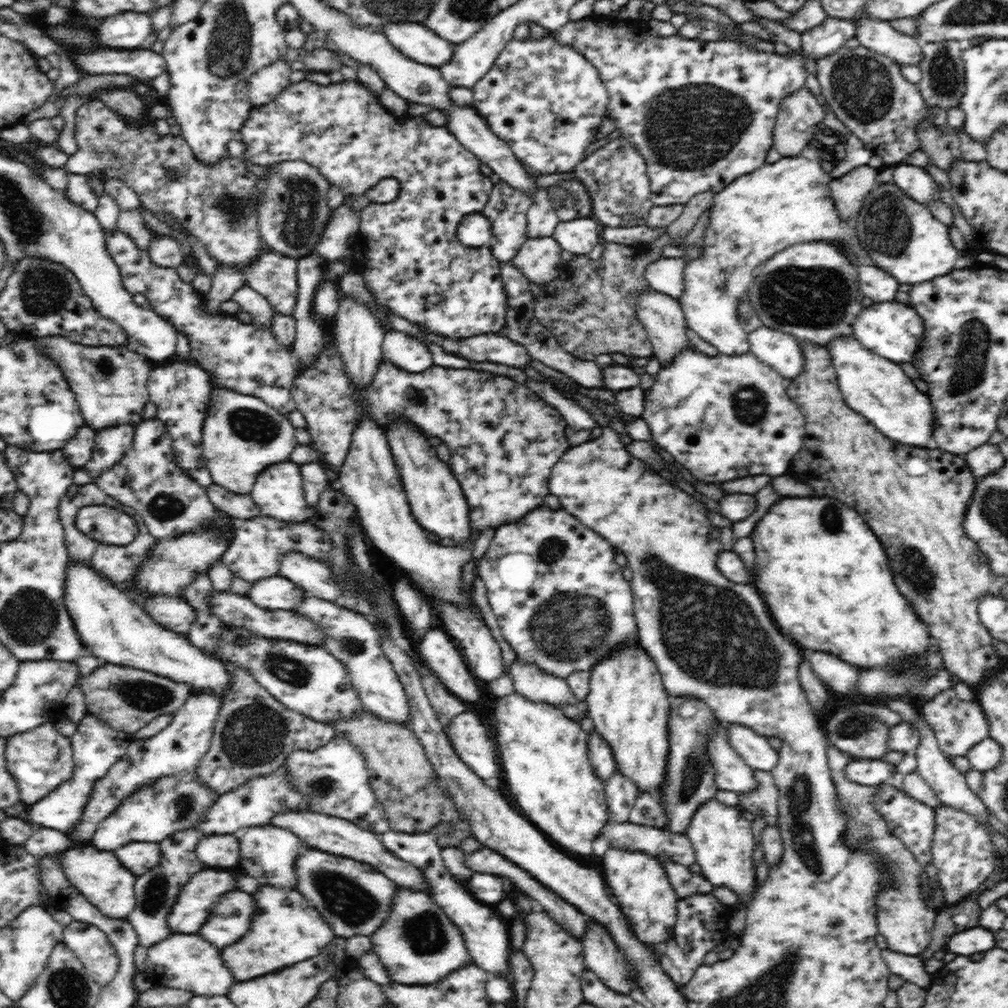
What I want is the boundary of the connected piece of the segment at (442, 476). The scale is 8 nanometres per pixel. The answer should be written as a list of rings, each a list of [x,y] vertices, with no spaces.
[[[397,420],[392,427],[385,430],[385,438],[393,450],[394,461],[397,462],[411,513],[416,521],[426,532],[434,534],[444,543],[470,546],[469,536],[473,534],[473,527],[466,496],[451,468],[437,456],[429,438],[420,435],[413,426],[408,426],[403,420]]]

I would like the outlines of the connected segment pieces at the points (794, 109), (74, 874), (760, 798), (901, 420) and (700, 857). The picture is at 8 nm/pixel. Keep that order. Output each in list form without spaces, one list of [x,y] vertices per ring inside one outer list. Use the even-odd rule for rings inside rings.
[[[802,88],[780,102],[773,130],[773,148],[780,156],[800,156],[804,146],[814,141],[814,132],[824,120],[816,95]]]
[[[91,844],[66,849],[59,856],[61,869],[66,878],[77,888],[90,902],[96,906],[100,913],[112,919],[127,919],[134,911],[134,876],[116,858],[115,851],[98,850]]]
[[[753,769],[757,787],[749,794],[737,793],[738,804],[748,812],[764,817],[766,824],[778,826],[778,789],[773,776],[761,770]]]
[[[854,337],[832,339],[829,349],[837,383],[849,407],[865,416],[870,424],[893,442],[929,448],[934,445],[936,412],[929,396],[918,391],[901,365],[866,350]]]
[[[715,798],[700,804],[692,816],[692,820],[684,833],[692,843],[695,862],[701,868],[701,875],[710,881],[713,888],[726,886],[736,892],[739,901],[748,901],[748,896],[755,893],[756,866],[752,859],[754,852],[754,833],[751,822],[742,818],[740,810],[726,808],[716,802]]]

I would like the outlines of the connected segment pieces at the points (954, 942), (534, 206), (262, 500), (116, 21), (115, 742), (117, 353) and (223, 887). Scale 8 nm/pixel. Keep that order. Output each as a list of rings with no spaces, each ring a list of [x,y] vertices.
[[[970,928],[970,930],[964,930],[964,932],[958,932],[950,938],[950,942],[946,944],[946,948],[949,952],[953,952],[958,956],[969,957],[976,952],[986,952],[987,950],[994,949],[994,934],[988,932],[987,929]]]
[[[538,188],[527,212],[527,238],[553,236],[560,220],[547,195],[547,188]]]
[[[287,461],[274,464],[257,476],[256,483],[249,493],[256,503],[261,516],[276,520],[307,521],[310,517],[302,483],[300,465]]]
[[[124,12],[100,21],[98,38],[106,49],[138,49],[152,32],[148,13]]]
[[[86,714],[75,733],[70,737],[73,748],[73,775],[65,782],[62,782],[54,791],[50,791],[48,796],[38,802],[27,805],[24,811],[25,820],[39,824],[39,826],[56,829],[65,835],[69,835],[78,824],[85,804],[90,798],[94,783],[102,778],[107,770],[118,762],[122,755],[125,755],[128,743],[132,740],[132,734],[122,730],[114,730],[106,726],[99,718],[93,714]]]
[[[46,337],[50,356],[62,364],[66,380],[70,380],[79,411],[86,426],[95,431],[118,425],[134,425],[144,421],[144,406],[149,402],[147,382],[153,364],[144,356],[124,346],[84,346],[64,337]]]
[[[208,868],[194,874],[186,888],[182,888],[178,904],[174,904],[170,912],[170,928],[180,934],[198,932],[218,898],[230,890],[236,890],[234,871],[241,870],[218,872]]]

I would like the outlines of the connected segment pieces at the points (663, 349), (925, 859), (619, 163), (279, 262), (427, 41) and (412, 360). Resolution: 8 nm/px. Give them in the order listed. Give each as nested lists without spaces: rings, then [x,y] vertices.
[[[650,288],[636,300],[636,311],[637,319],[641,321],[652,343],[653,356],[659,360],[661,366],[672,363],[680,354],[680,348],[690,346],[690,340],[684,336],[688,326],[684,322],[684,313],[678,299]]]
[[[887,782],[878,786],[880,791],[873,798],[873,805],[877,811],[885,816],[885,820],[892,826],[892,831],[913,853],[914,858],[924,867],[933,862],[931,841],[934,836],[934,808],[911,797],[902,789],[889,785]]]
[[[619,136],[606,143],[601,149],[578,163],[572,172],[575,174],[576,180],[585,186],[591,200],[592,216],[600,222],[600,226],[608,228],[645,226],[650,209],[653,207],[648,197],[650,188],[647,164],[642,155],[635,148],[632,148],[632,145],[625,138]]]
[[[263,249],[242,272],[246,285],[259,292],[278,314],[292,316],[298,300],[297,259]]]
[[[392,21],[381,30],[404,56],[420,64],[440,68],[454,54],[455,44],[446,42],[423,24]]]
[[[388,331],[381,348],[381,358],[406,372],[424,372],[433,364],[426,345],[400,331]]]

